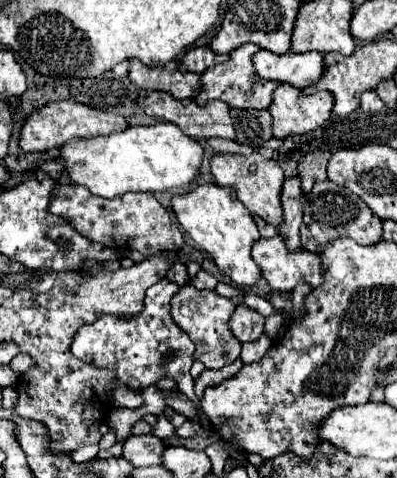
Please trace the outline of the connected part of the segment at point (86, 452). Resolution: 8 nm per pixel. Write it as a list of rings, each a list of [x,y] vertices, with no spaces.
[[[95,444],[95,446],[83,446],[83,448],[79,448],[79,450],[73,450],[73,452],[71,452],[71,458],[73,458],[75,462],[87,462],[87,460],[95,458],[97,454],[99,454],[99,444]]]

